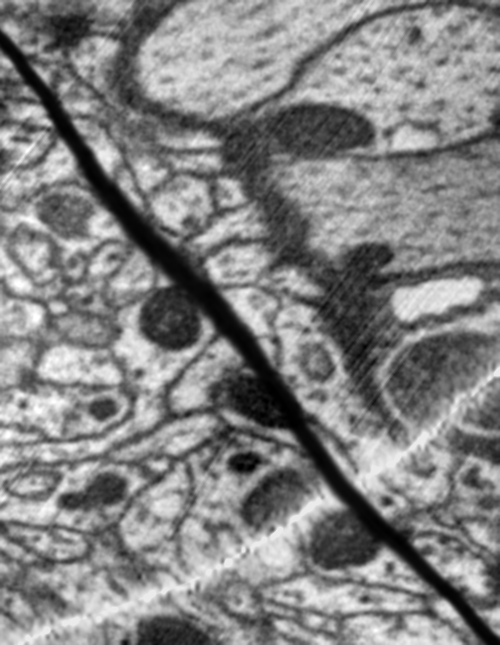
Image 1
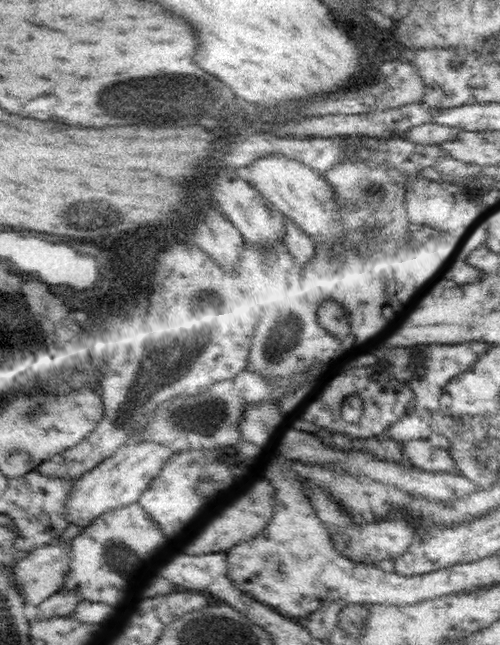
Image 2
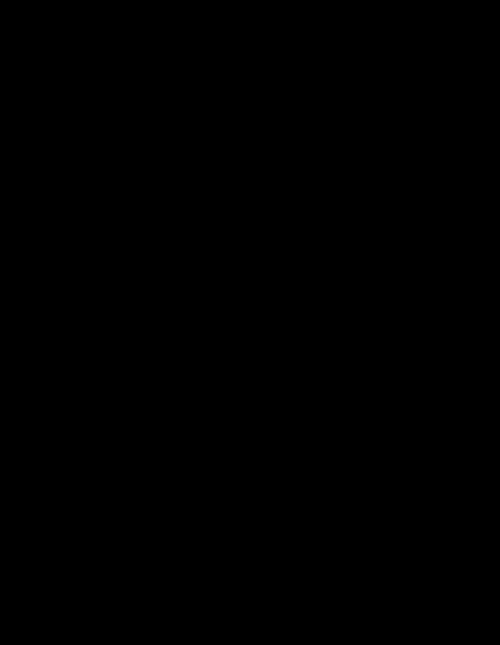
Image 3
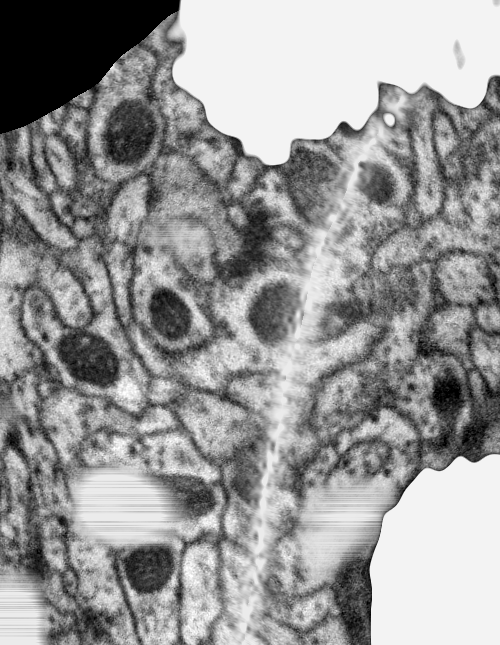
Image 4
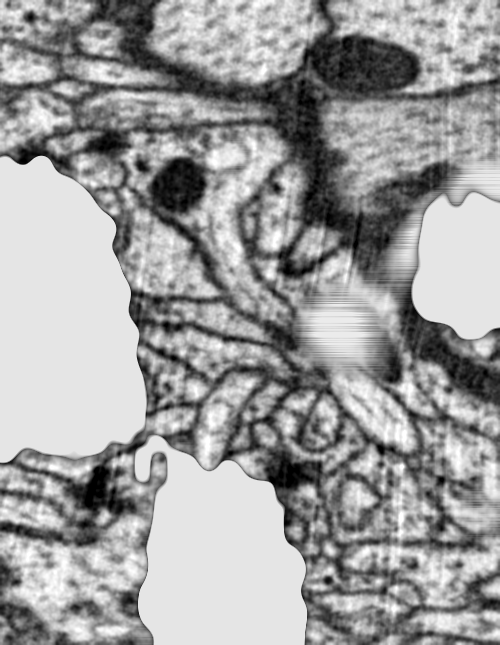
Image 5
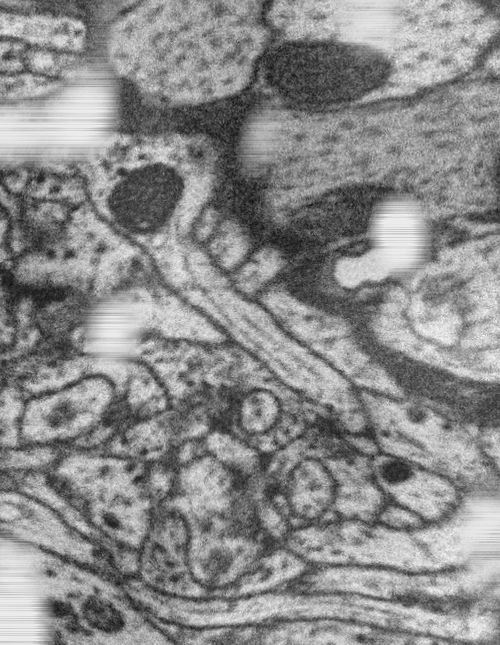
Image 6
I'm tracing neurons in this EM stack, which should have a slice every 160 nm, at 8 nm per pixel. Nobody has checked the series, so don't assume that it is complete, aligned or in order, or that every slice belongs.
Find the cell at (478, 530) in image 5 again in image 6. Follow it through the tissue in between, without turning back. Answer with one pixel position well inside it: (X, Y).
(432, 496)

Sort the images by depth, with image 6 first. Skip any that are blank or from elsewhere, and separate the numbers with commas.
6, 5, 2, 1, 4

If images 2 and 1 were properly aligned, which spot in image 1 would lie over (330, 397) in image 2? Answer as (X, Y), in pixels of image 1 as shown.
(73, 410)

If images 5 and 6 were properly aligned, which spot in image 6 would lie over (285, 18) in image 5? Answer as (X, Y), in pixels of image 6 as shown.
(250, 24)

